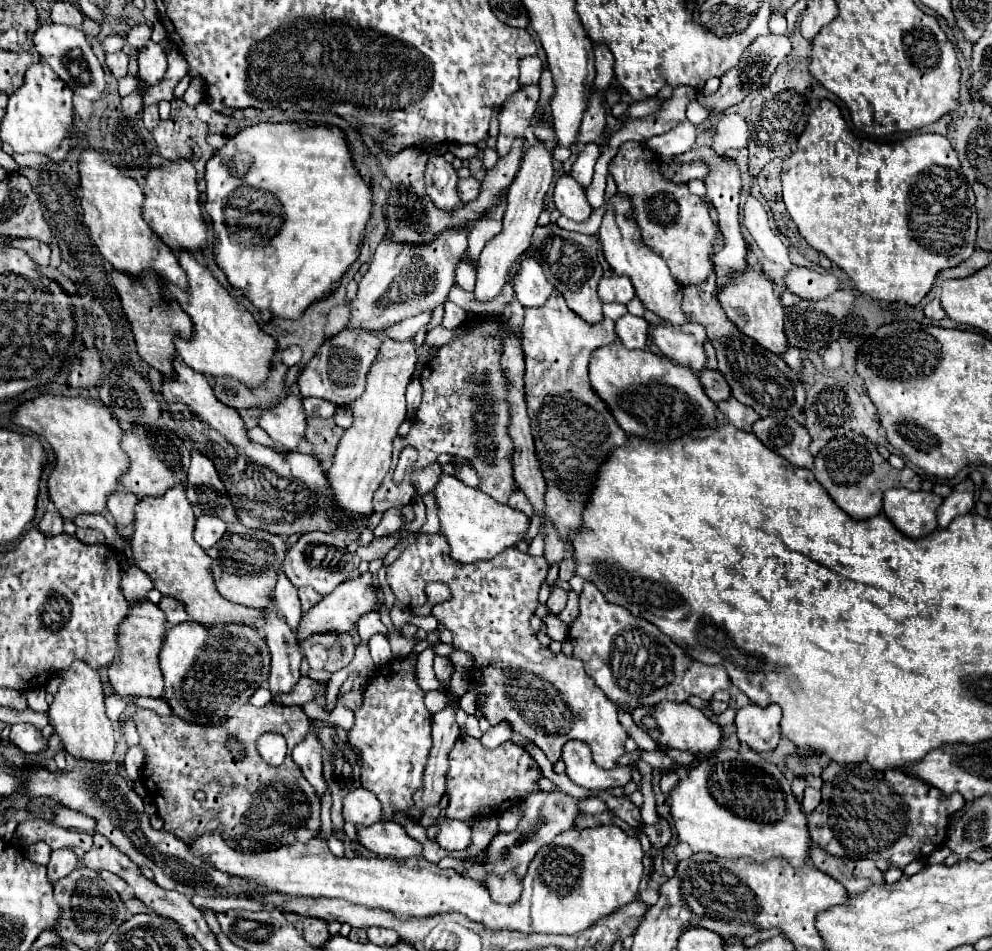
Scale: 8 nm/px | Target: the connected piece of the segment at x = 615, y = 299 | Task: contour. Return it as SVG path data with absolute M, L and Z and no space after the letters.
M603 277L599 287L599 299L603 303L629 303L635 297L633 283L627 277Z

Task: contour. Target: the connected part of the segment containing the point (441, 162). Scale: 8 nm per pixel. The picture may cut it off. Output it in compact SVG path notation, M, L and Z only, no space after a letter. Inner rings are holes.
M429 157L425 167L425 189L441 211L455 211L465 203L457 191L457 171L443 157Z

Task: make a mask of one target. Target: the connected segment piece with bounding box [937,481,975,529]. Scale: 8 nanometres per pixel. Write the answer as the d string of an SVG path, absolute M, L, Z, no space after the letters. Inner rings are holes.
M963 481L963 483L955 485L953 493L949 497L945 497L943 505L937 511L939 525L945 529L957 515L971 513L973 507L975 507L975 503L973 503L973 483Z

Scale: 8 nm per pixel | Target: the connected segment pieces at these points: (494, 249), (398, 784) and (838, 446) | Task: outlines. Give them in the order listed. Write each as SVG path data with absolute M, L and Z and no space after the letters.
M543 117L537 127L535 127L535 137L539 141L543 141L545 145L541 147L529 147L525 151L521 169L515 177L515 181L511 183L509 191L507 191L507 211L503 217L503 231L493 237L485 249L479 255L479 263L477 263L477 283L475 283L475 299L479 303L487 303L493 297L497 297L501 293L501 289L509 283L509 271L515 263L515 259L529 249L531 245L531 235L533 229L537 227L537 219L539 213L543 211L543 197L551 185L553 179L553 165L551 165L551 157L553 157L553 147L557 145L557 137L555 131L551 127L551 123L547 123L547 119Z
M417 653L405 659L395 659L381 669L375 669L363 691L363 707L355 711L355 725L349 731L349 741L361 751L363 771L361 785L371 789L383 803L383 819L391 819L395 811L419 817L413 807L413 791L425 781L425 763L429 761L431 713L423 705L423 689L417 683Z
M845 435L845 437L835 437L831 439L821 451L819 455L815 457L815 469L813 469L817 481L827 489L827 493L831 495L831 499L853 519L857 521L863 521L863 519L869 519L869 517L875 517L881 513L881 503L883 503L883 495L887 489L893 489L893 487L905 487L909 491L919 491L921 489L921 483L923 479L909 467L903 467L903 469L895 469L889 465L889 461L885 461L879 453L877 453L877 447L867 441L865 437L859 437L859 435Z

